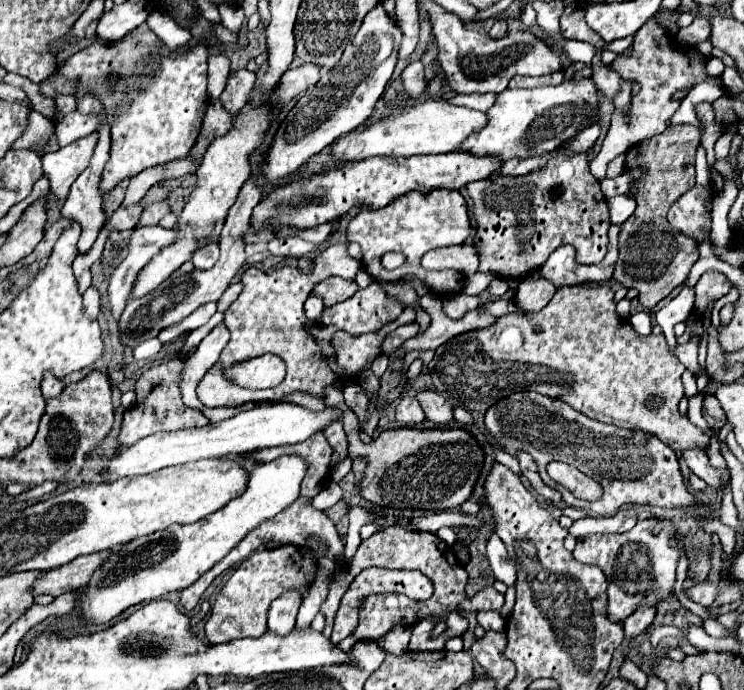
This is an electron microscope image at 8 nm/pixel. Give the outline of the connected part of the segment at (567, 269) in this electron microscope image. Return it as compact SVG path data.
M619 226L609 228L609 250L603 262L583 266L575 262L575 248L573 246L559 246L549 260L541 266L541 278L551 280L555 286L575 286L581 282L603 282L613 276L613 266L617 260L617 234Z

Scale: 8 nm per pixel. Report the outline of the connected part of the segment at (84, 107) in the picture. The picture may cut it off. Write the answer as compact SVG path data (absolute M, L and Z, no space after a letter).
M85 96L83 100L77 102L77 110L79 110L79 112L85 112L85 114L87 114L87 112L97 112L97 110L101 112L101 110L103 110L103 104L101 104L99 100L91 98L91 96Z

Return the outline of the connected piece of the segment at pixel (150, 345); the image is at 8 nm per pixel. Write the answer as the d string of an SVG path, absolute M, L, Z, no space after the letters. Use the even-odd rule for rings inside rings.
M149 338L145 342L141 342L137 348L135 348L135 360L147 360L147 358L153 358L157 356L157 352L161 350L161 342L157 338Z

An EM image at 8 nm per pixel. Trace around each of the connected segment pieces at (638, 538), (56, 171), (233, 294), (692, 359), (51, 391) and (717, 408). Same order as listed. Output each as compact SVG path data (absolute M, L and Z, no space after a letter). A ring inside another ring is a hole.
M649 518L649 520L637 520L637 524L623 534L587 534L585 538L577 538L573 556L579 562L587 562L587 564L597 564L607 580L609 580L609 590L607 590L607 618L611 618L611 622L621 622L625 620L629 614L635 612L635 608L639 606L659 606L661 602L667 600L667 596L673 592L675 586L675 570L679 564L683 552L683 538L677 532L677 526L667 520L667 518ZM657 526L663 526L661 532L653 532ZM671 540L677 540L677 546L671 546Z
M93 132L91 136L81 138L79 142L71 142L69 146L49 152L41 158L43 174L47 174L51 182L51 192L55 198L65 198L69 194L71 184L87 168L87 162L91 160L97 138L99 134Z
M241 282L231 284L227 290L222 294L221 298L217 301L217 310L225 312L229 306L238 298L243 290Z
M691 334L691 338L689 338L687 344L677 345L677 358L679 358L679 362L681 362L687 370L699 372L699 376L707 376L707 378L709 378L707 370L699 366L697 350L699 350L699 336L697 336L697 334Z
M47 374L45 376L45 382L41 384L41 392L43 396L49 400L49 398L57 398L61 392L63 392L63 382L59 378L55 378L53 374Z
M705 396L705 398L703 398L703 412L705 412L707 416L711 416L713 420L727 422L727 414L723 412L723 408L721 408L721 404L717 402L715 396Z

